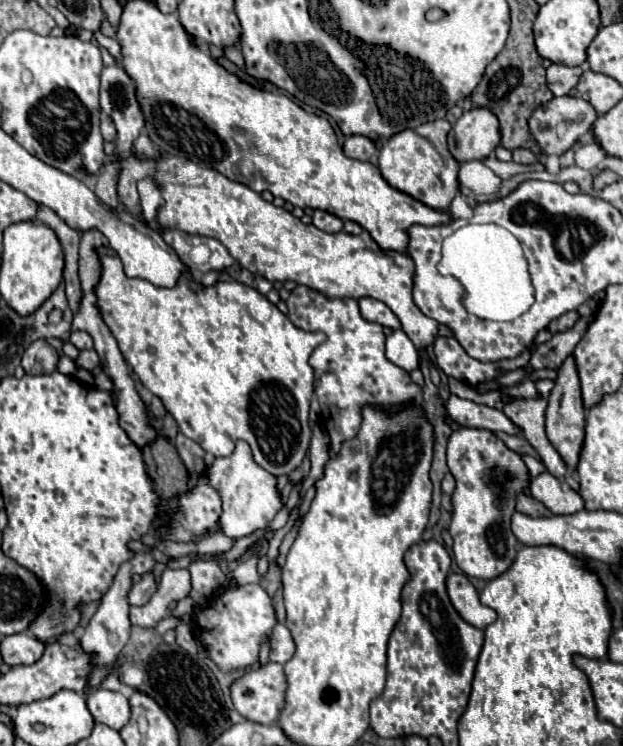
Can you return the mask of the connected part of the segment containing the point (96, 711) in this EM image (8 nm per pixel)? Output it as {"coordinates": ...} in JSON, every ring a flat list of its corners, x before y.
{"coordinates":[[107,689,91,691,91,695,87,695,87,709,91,711,95,721,105,723,113,729,121,729,131,715,129,699,121,693]]}

